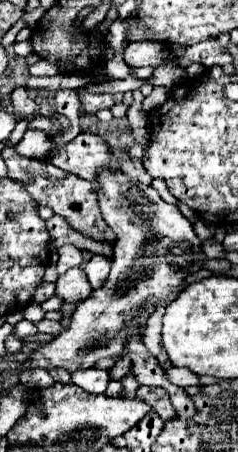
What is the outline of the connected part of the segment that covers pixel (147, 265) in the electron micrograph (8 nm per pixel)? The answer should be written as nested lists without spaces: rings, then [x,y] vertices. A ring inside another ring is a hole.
[[[102,166],[102,170],[98,170],[98,184],[100,184],[98,204],[100,204],[104,222],[116,234],[114,266],[110,268],[110,274],[108,274],[104,286],[94,290],[90,294],[90,298],[86,298],[84,302],[78,304],[76,312],[72,314],[72,322],[70,322],[68,330],[62,332],[60,336],[56,336],[52,342],[34,350],[32,358],[28,362],[24,362],[22,366],[48,368],[52,364],[52,366],[60,366],[68,372],[74,372],[74,370],[90,368],[94,362],[98,362],[102,358],[122,354],[128,336],[138,332],[138,326],[142,322],[146,322],[148,316],[154,312],[154,306],[162,298],[172,294],[172,290],[180,288],[182,282],[186,280],[186,276],[194,274],[204,264],[206,256],[202,252],[202,240],[194,234],[192,224],[188,222],[188,218],[182,216],[182,212],[178,210],[176,204],[166,204],[152,186],[144,186],[140,180],[128,178],[118,168],[112,168],[112,166]]]

